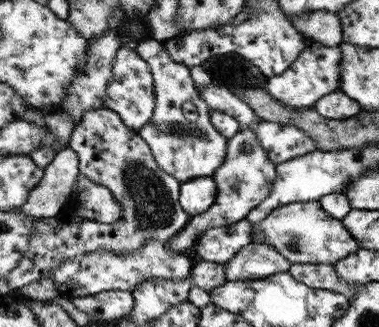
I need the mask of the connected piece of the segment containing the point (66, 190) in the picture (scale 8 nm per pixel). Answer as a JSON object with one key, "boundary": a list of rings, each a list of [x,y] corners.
{"boundary":[[[66,146],[49,165],[44,166],[45,175],[41,183],[28,195],[28,201],[19,207],[22,214],[39,218],[60,219],[61,210],[69,201],[77,181],[79,160],[75,151]]]}

